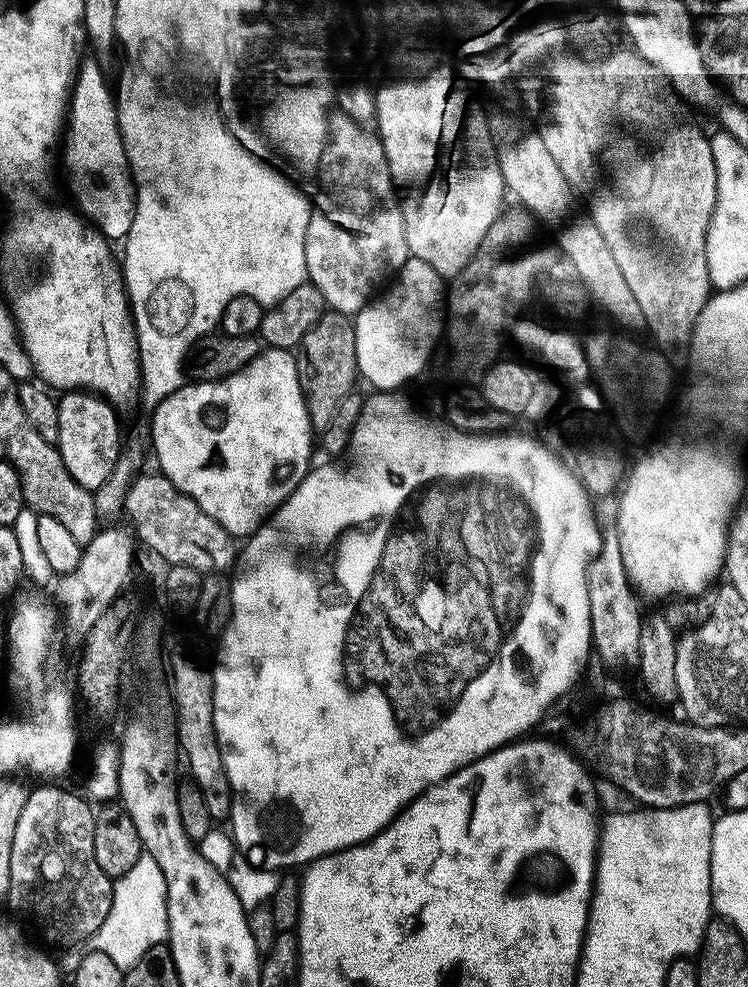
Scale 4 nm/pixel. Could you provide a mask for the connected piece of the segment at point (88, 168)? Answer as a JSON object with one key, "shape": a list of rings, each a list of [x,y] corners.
{"shape":[[[85,59],[76,73],[74,87],[70,92],[70,107],[66,112],[66,127],[68,137],[64,166],[69,173],[72,171],[72,188],[80,203],[79,211],[105,237],[127,237],[132,225],[132,215],[136,212],[134,181],[128,166],[124,139],[120,136],[114,88],[113,85],[108,85],[96,60]]]}

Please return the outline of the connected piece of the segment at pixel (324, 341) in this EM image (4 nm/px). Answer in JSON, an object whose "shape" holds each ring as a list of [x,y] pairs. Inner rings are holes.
{"shape":[[[326,310],[314,326],[304,336],[302,345],[302,375],[300,385],[304,391],[304,401],[308,407],[308,417],[313,429],[322,430],[330,426],[338,402],[346,398],[357,387],[356,367],[356,326],[353,317],[346,312]]]}

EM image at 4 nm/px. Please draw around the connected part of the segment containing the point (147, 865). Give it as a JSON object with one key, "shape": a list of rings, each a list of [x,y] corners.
{"shape":[[[141,854],[138,862],[113,883],[110,914],[106,914],[106,922],[90,938],[90,944],[121,970],[127,970],[140,961],[146,950],[168,939],[168,883],[158,862],[150,855]]]}

